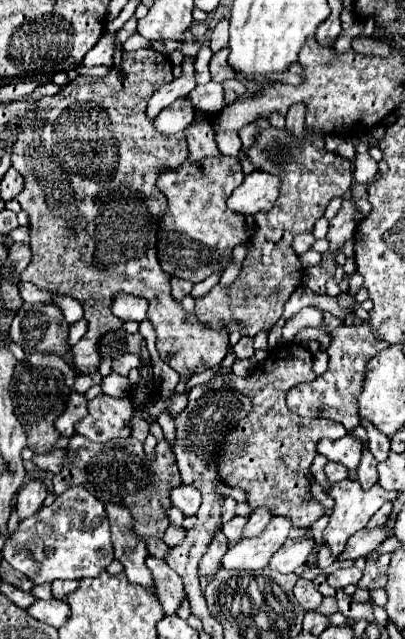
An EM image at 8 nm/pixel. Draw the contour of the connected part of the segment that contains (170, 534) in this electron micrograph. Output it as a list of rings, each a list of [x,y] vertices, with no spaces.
[[[169,526],[165,530],[165,536],[163,536],[163,542],[169,546],[169,548],[175,548],[175,544],[181,544],[185,538],[185,530],[179,530],[175,526]]]

